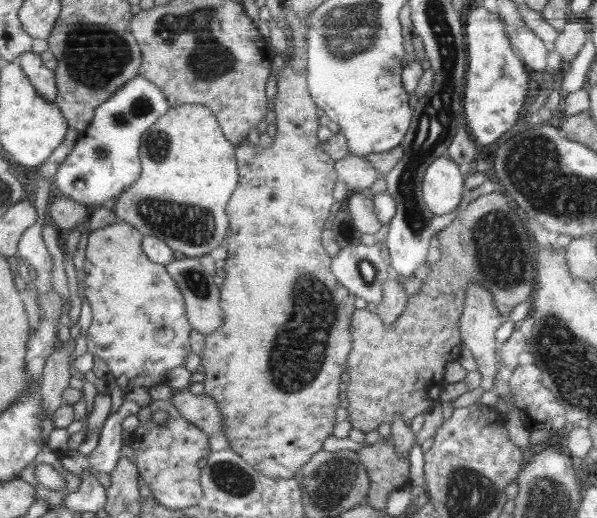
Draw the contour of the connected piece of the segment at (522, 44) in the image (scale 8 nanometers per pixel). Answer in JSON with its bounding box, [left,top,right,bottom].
[511,26,550,71]

